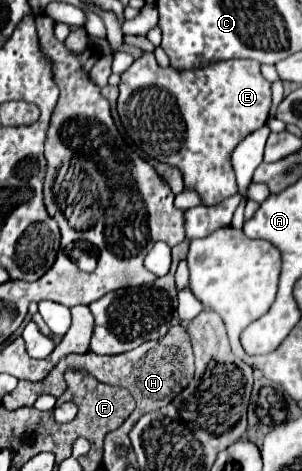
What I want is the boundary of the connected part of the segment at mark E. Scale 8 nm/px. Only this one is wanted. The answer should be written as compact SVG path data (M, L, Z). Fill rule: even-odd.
M148 52L122 74L118 98L118 114L128 134L138 140L138 146L148 154L148 158L180 168L184 174L184 186L194 188L206 206L214 206L216 202L236 194L236 178L230 164L230 154L238 142L266 124L270 106L270 82L262 76L256 60L228 60L194 70L174 70L160 68L154 54Z

